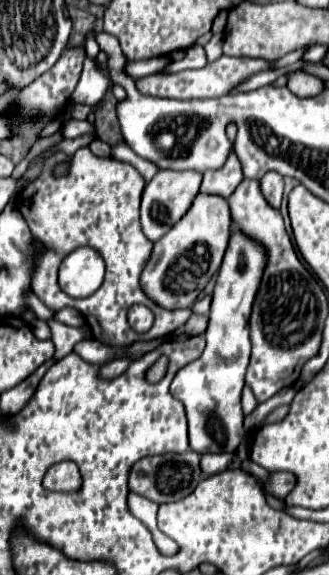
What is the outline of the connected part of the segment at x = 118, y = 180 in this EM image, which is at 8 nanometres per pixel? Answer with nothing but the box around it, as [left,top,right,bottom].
[17,148,191,346]

